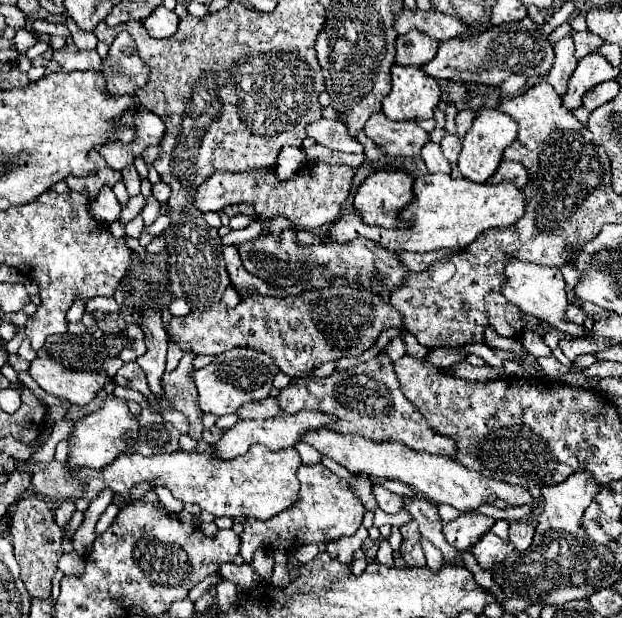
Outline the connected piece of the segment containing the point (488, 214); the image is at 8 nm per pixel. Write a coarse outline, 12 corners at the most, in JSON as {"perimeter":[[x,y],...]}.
{"perimeter":[[427,174],[403,210],[411,230],[347,210],[329,240],[357,236],[399,252],[467,248],[525,212],[513,182]]}

